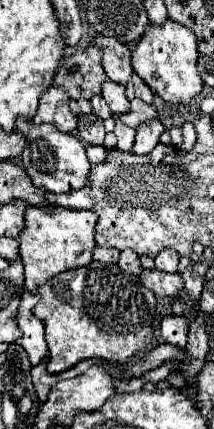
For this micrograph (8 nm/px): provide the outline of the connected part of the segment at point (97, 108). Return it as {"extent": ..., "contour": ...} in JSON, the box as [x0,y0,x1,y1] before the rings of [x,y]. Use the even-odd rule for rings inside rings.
{"extent":[90,95,110,119],"contour":[[[102,95],[92,97],[90,103],[92,103],[92,113],[94,113],[94,115],[98,115],[100,119],[108,119],[108,117],[110,117],[110,109],[108,109],[106,101],[102,101]]]}

